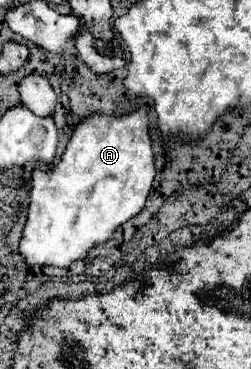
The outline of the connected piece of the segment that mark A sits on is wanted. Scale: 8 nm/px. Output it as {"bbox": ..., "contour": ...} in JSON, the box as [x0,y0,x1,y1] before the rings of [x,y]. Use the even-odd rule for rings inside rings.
{"bbox":[20,107,154,267],"contour":[[[140,107],[134,113],[124,117],[110,115],[92,115],[76,125],[72,139],[68,141],[64,155],[56,167],[50,171],[34,169],[32,173],[32,191],[30,191],[30,207],[28,221],[20,239],[20,255],[28,265],[54,265],[68,267],[78,259],[86,259],[88,251],[100,243],[112,239],[114,231],[136,217],[146,203],[154,181],[154,151],[148,133],[148,109]]]}

